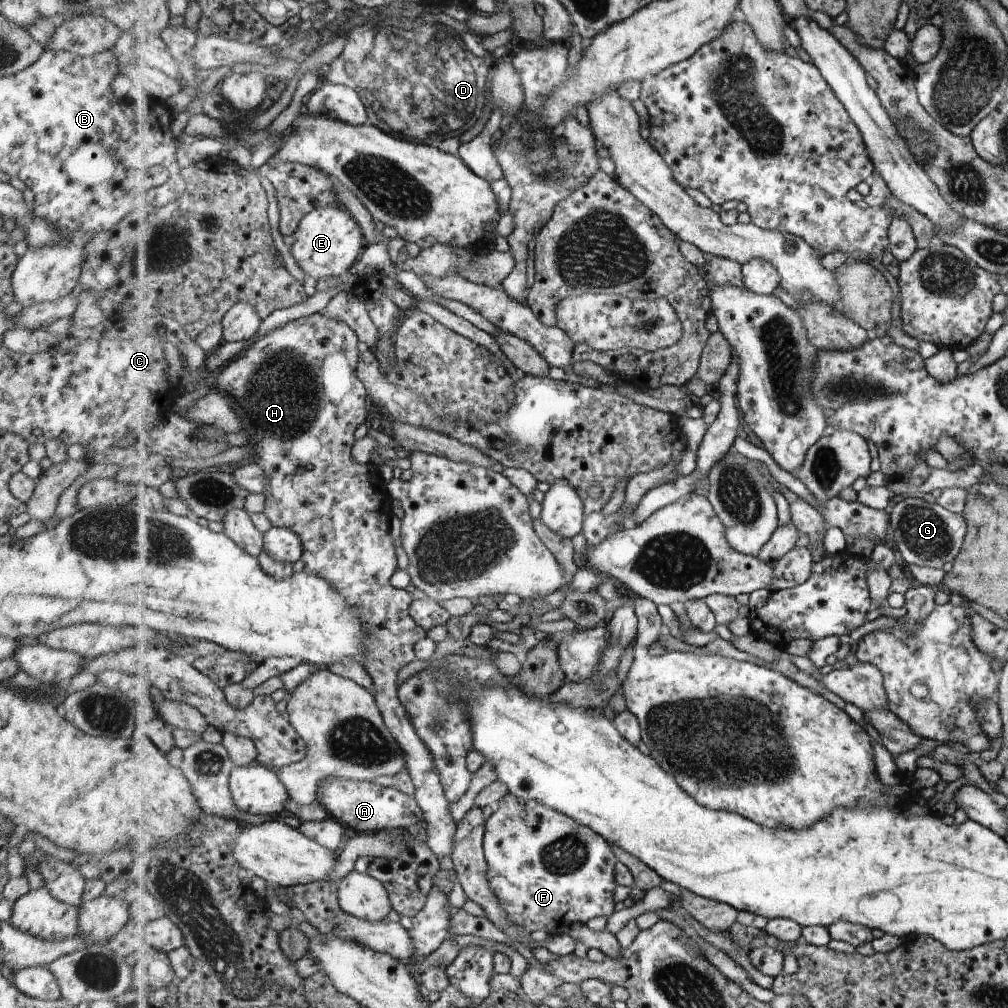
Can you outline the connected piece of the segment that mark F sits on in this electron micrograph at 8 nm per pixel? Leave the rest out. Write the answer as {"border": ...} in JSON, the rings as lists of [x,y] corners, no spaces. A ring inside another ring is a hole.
{"border":[[[507,795],[497,805],[495,812],[488,818],[486,824],[486,833],[484,836],[484,853],[488,862],[488,869],[486,870],[489,877],[490,887],[495,891],[498,901],[501,903],[503,910],[506,912],[506,916],[512,922],[513,925],[519,925],[526,930],[527,933],[533,931],[548,931],[551,930],[551,920],[555,922],[561,922],[561,924],[574,924],[577,923],[587,925],[591,919],[597,917],[609,917],[615,912],[615,891],[618,887],[616,879],[616,864],[619,862],[616,853],[613,852],[612,844],[609,844],[608,840],[598,832],[595,832],[591,827],[581,824],[578,820],[575,820],[572,816],[559,812],[553,807],[548,807],[542,802],[536,800],[522,801],[516,796]]]}

